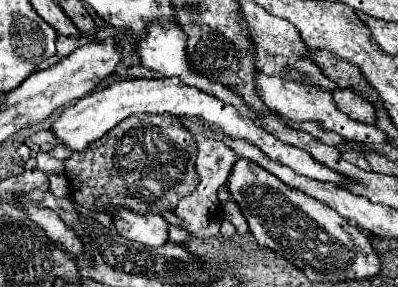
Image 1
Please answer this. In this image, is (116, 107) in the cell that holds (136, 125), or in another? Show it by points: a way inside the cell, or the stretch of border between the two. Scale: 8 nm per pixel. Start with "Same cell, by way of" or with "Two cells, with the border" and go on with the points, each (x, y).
Two cells, with the border (118, 125), (120, 124), (120, 122), (122, 122), (122, 120), (128, 119), (128, 116), (135, 115), (169, 114), (181, 119)

